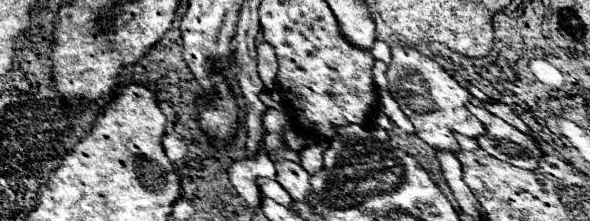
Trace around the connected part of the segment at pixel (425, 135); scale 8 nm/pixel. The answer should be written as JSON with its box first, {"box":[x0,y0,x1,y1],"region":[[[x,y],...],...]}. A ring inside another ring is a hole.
{"box":[386,46,486,154],"region":[[[392,46],[392,62],[388,64],[386,76],[390,82],[388,90],[398,102],[400,110],[414,124],[416,136],[434,150],[458,154],[458,142],[454,138],[454,132],[474,138],[486,132],[476,116],[472,116],[466,108],[466,104],[472,100],[472,94],[464,90],[452,76],[448,76],[440,64],[420,54],[416,48]]]}

